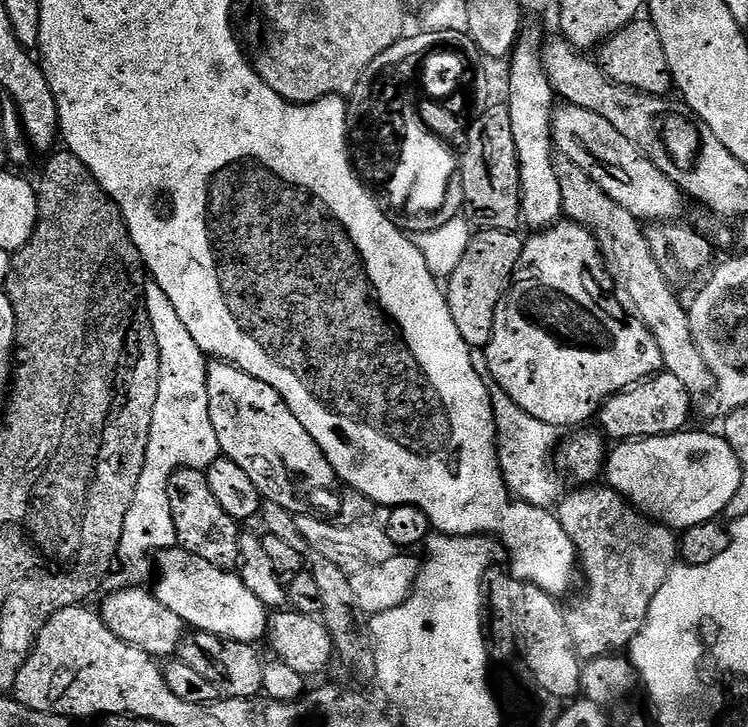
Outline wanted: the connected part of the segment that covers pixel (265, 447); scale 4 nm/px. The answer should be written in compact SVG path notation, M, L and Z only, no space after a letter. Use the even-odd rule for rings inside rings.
M227 362L209 363L206 390L210 398L210 422L214 422L221 453L250 474L250 482L258 486L265 501L287 507L288 487L294 496L300 488L337 487L336 472L326 454L322 454L318 442L306 434L306 426L284 405L278 390Z

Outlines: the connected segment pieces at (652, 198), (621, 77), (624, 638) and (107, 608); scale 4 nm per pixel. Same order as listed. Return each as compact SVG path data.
M561 103L552 114L552 143L563 159L581 167L614 202L618 202L639 221L672 222L679 217L676 215L686 203L686 197L680 187L670 182L670 178L666 178L666 174L662 174L662 170L658 170L658 166L654 166L654 162L650 162L650 158L646 158L646 154L642 154L642 150L638 150L634 142L630 142L630 138L618 134L618 130L614 130L614 126L610 126L610 122L602 118L602 114L594 114L594 110L582 110L582 106Z
M651 19L633 20L599 45L599 52L599 66L615 84L636 88L639 92L648 92L651 96L668 96L673 91L666 50L662 50L662 38L658 38L658 30L652 25Z
M573 487L573 492L565 500L563 497L554 508L558 522L562 522L562 530L570 534L570 542L574 542L576 547L582 580L584 576L588 583L584 593L563 609L566 628L573 639L577 655L584 662L597 660L599 656L623 653L623 648L625 651L631 645L646 622L646 614L650 614L650 602L654 602L654 594L662 590L662 582L666 582L670 570L678 563L678 536L673 529L637 511L612 487L600 487Z
M136 586L140 588L124 588L121 592L112 592L104 601L98 605L98 611L101 618L106 622L106 626L115 636L122 638L122 642L126 642L130 646L134 646L138 650L142 650L146 655L153 658L161 658L160 656L177 655L180 647L180 641L186 635L186 625L182 618L178 618L178 614L174 614L174 610L170 610L170 606L162 606L162 602L151 591L148 592L144 586Z

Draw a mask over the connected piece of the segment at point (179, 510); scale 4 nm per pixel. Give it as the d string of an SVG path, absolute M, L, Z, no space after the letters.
M180 468L168 483L170 514L174 514L176 543L190 554L210 562L210 566L235 569L240 563L241 525L222 506L210 490L207 475L198 468Z

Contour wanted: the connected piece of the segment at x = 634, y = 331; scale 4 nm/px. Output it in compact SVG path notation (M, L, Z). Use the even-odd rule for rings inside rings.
M564 218L551 224L549 228L533 231L531 235L532 237L524 240L524 249L516 263L516 273L512 275L512 283L509 284L504 297L500 299L500 305L494 314L494 330L490 334L490 342L483 348L484 357L488 363L486 372L491 383L499 391L506 393L522 410L526 410L526 414L530 414L530 418L538 418L538 422L546 422L557 430L563 430L563 428L572 430L577 426L587 425L584 423L591 416L593 419L598 406L611 396L618 392L625 392L627 388L631 388L633 384L639 384L641 380L646 380L649 376L655 376L664 368L664 359L662 350L658 350L658 342L654 338L654 334L650 334L648 327L637 316L630 314L629 309L619 299L616 301L614 297L608 296L603 282L596 280L596 256L601 255L601 248L591 229Z

